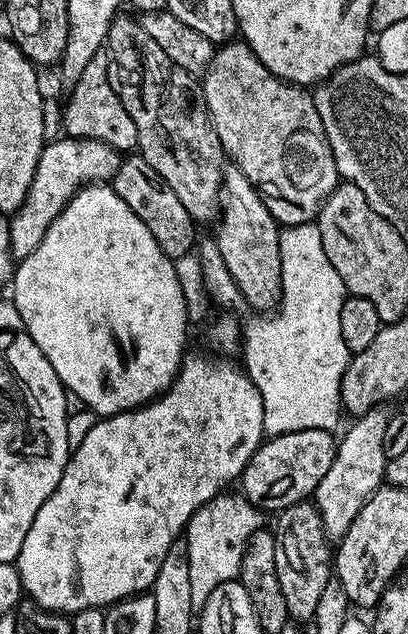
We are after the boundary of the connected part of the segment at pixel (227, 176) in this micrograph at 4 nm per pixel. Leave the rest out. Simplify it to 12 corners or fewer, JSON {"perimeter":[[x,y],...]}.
{"perimeter":[[235,165],[214,238],[236,290],[268,313],[282,289],[281,228]]}

